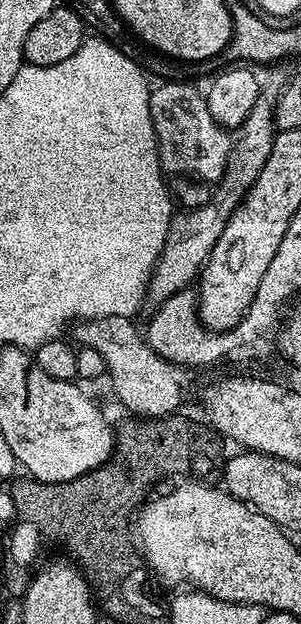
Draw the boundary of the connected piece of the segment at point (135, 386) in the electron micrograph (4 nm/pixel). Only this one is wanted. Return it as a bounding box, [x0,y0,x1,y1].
[71,316,190,419]

